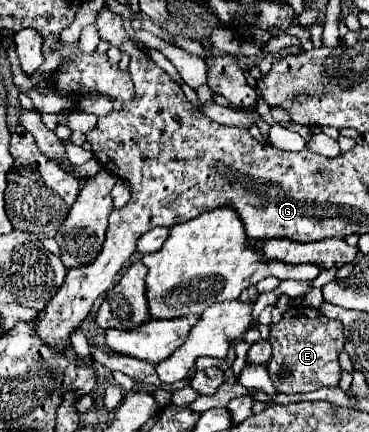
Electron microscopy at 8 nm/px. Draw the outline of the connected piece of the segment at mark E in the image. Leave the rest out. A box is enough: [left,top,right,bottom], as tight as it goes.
[267,307,345,393]

